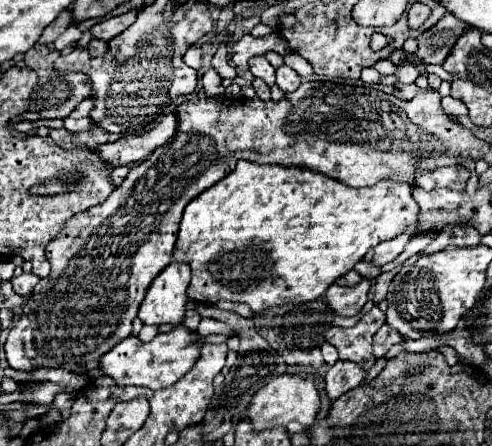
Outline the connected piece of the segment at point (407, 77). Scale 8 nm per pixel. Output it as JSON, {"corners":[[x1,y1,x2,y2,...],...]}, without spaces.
{"corners":[[398,65,394,77,398,77,398,81,402,83,414,83,414,79,420,75,420,71,414,65]]}

